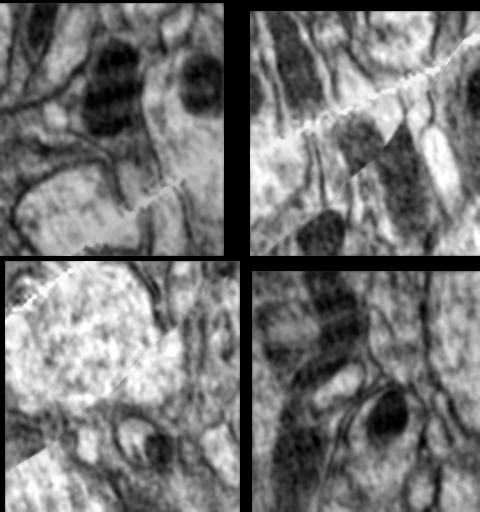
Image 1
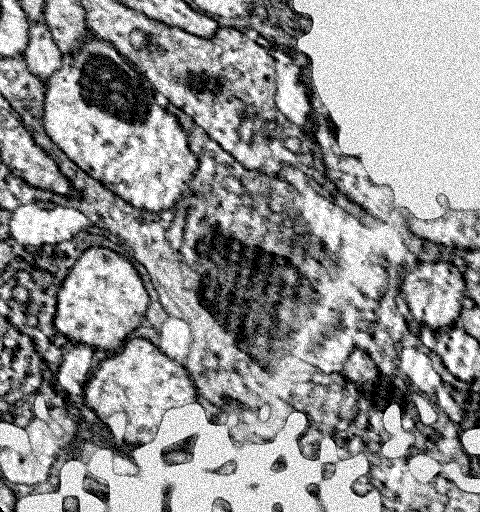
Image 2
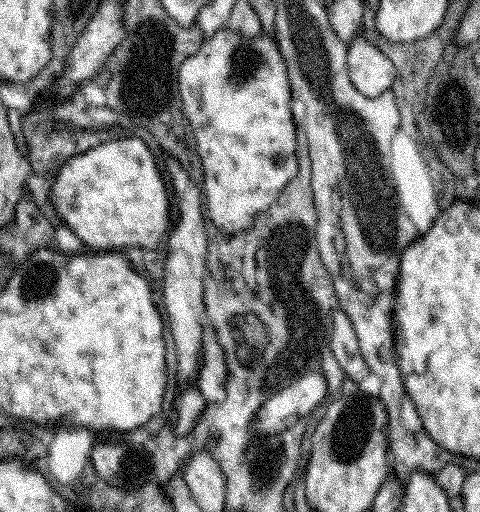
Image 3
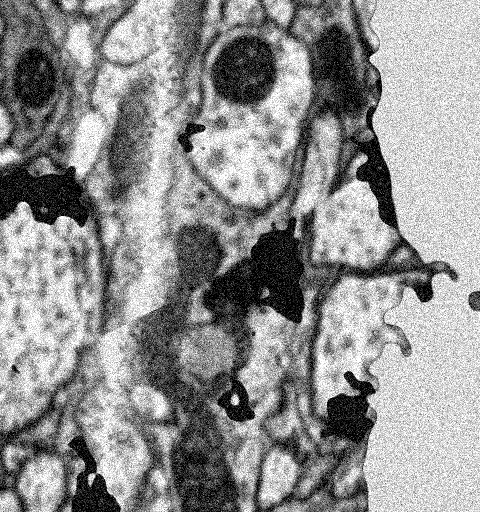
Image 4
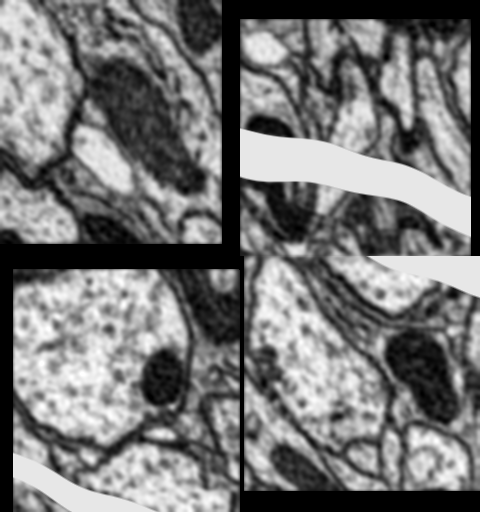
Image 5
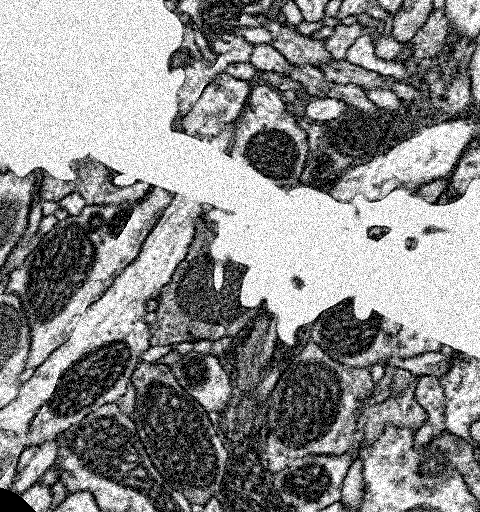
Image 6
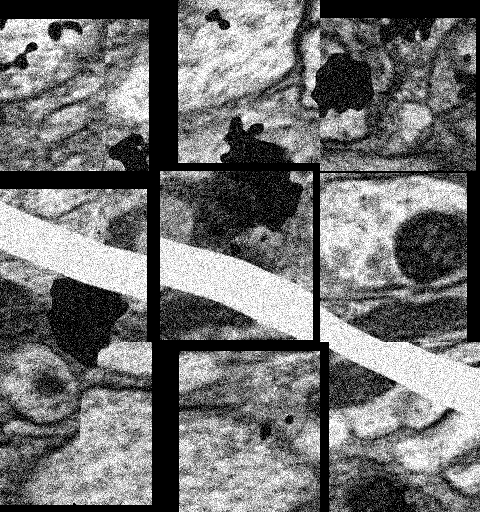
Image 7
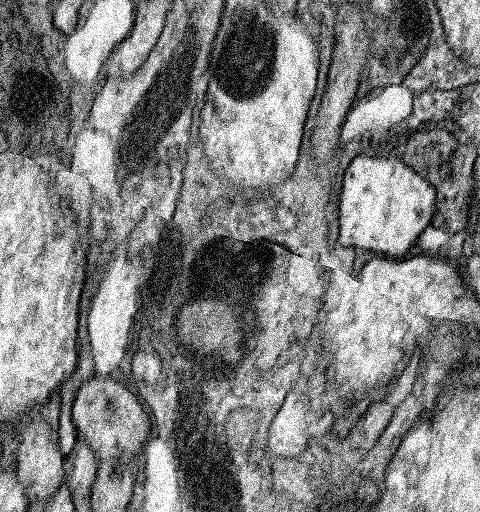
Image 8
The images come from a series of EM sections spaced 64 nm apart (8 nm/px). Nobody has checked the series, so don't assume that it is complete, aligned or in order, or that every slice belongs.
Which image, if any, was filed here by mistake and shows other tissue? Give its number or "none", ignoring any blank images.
6

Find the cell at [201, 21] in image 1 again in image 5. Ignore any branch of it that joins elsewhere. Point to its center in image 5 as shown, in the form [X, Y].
[363, 457]

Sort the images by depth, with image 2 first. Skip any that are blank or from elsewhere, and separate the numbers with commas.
2, 8, 7, 4, 1, 3, 5

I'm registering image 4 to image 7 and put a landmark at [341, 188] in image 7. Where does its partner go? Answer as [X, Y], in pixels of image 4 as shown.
[285, 165]

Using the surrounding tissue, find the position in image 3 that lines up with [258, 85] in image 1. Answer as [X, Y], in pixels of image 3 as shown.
[270, 56]

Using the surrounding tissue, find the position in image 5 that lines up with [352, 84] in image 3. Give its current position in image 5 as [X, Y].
[217, 223]

